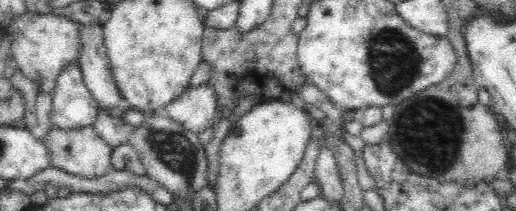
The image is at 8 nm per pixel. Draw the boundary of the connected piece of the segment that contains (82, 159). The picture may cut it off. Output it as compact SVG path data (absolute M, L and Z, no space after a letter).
M53 126L49 133L37 134L37 137L48 147L53 168L87 179L105 177L109 170L112 170L110 161L114 149L98 136L93 126L85 126L78 130L61 130Z

